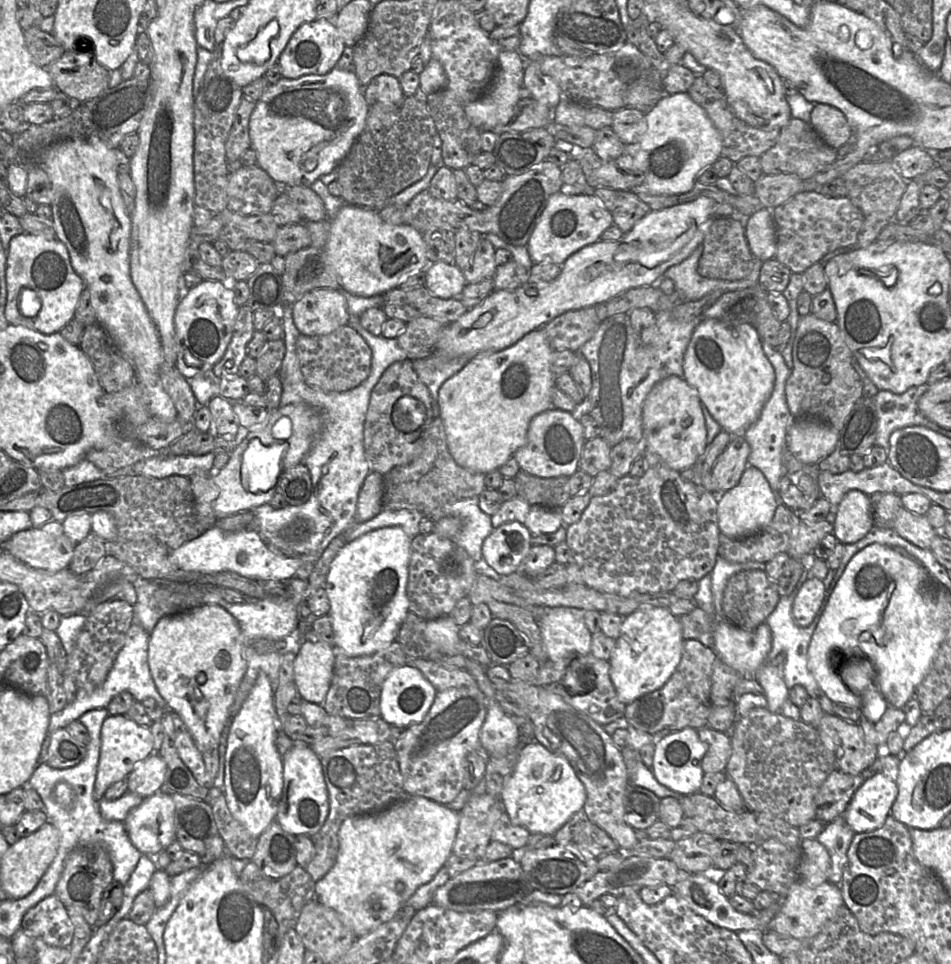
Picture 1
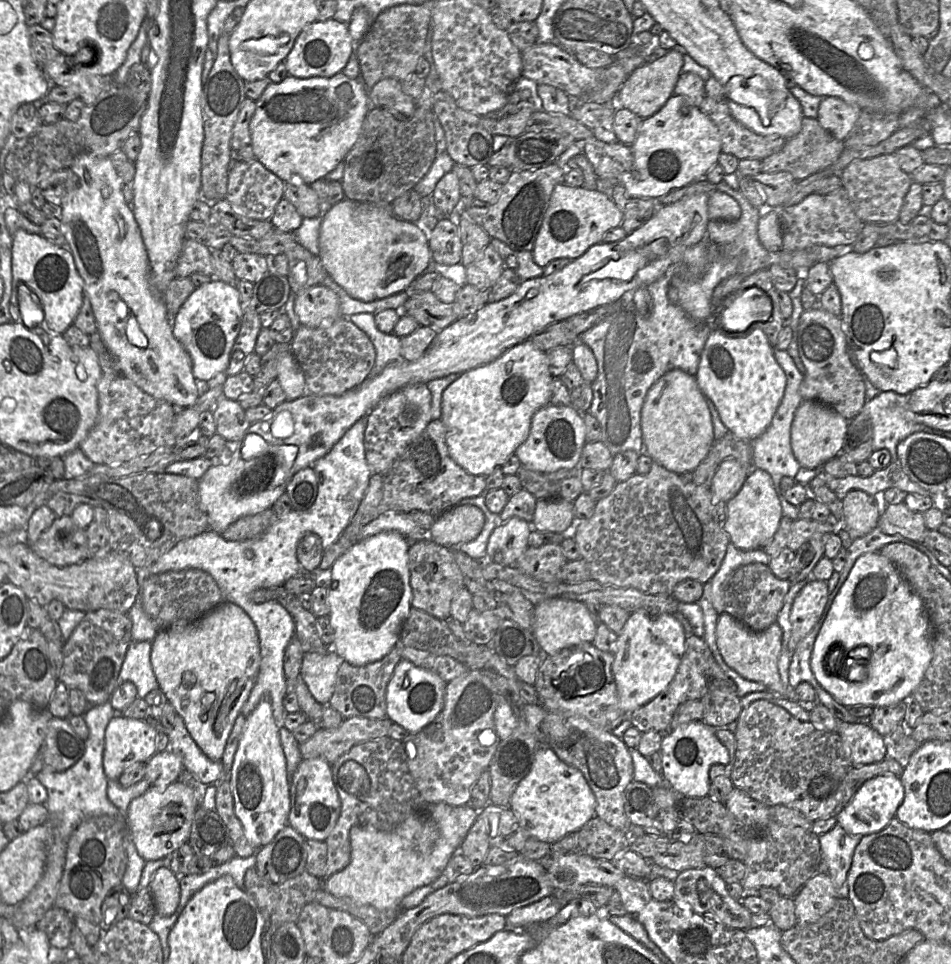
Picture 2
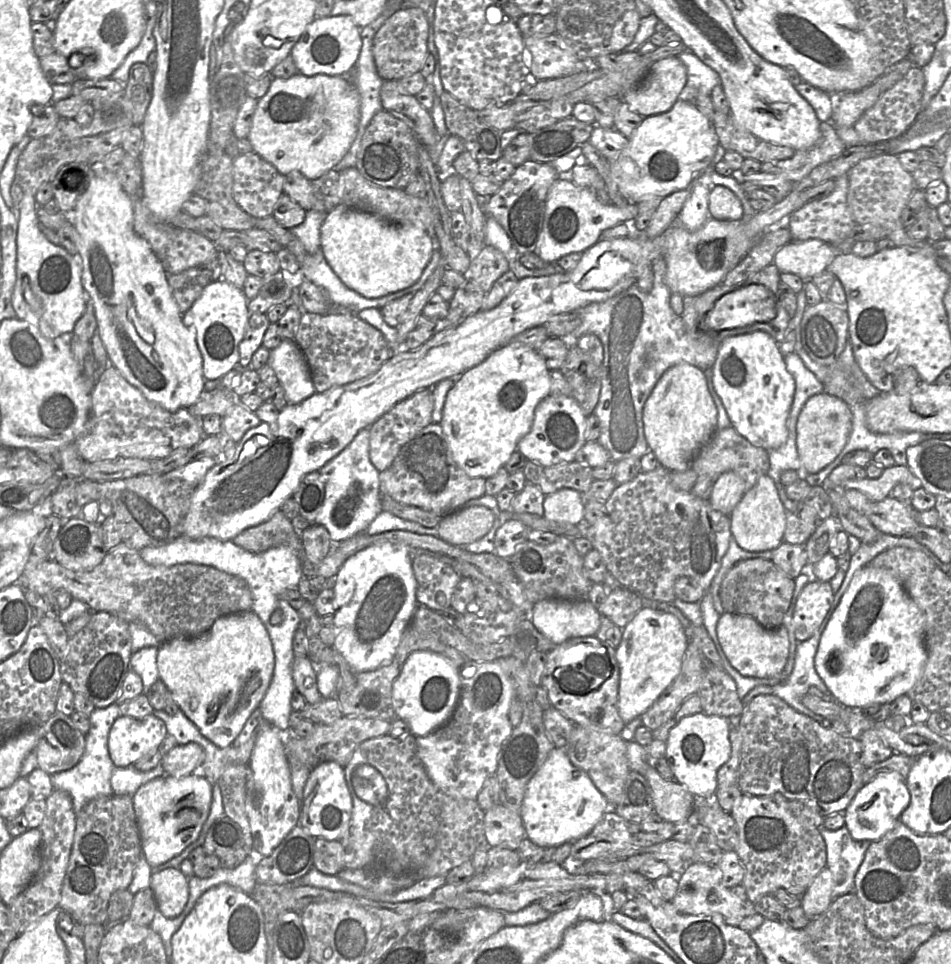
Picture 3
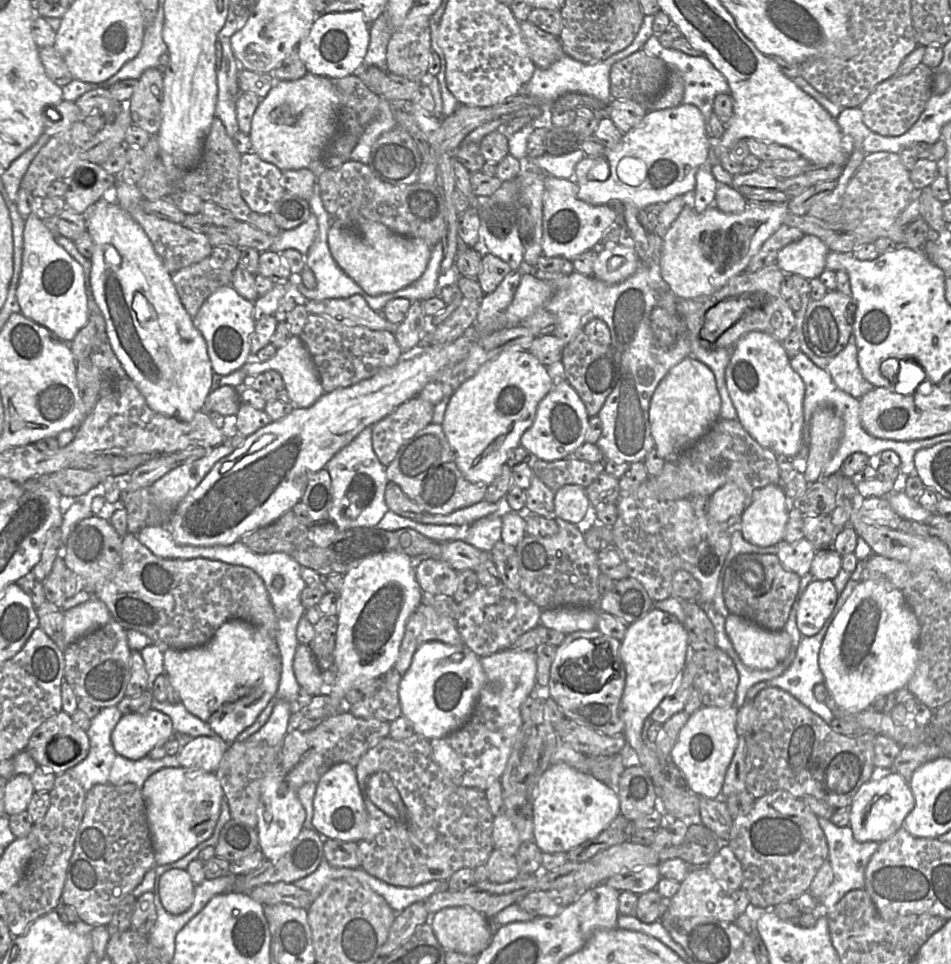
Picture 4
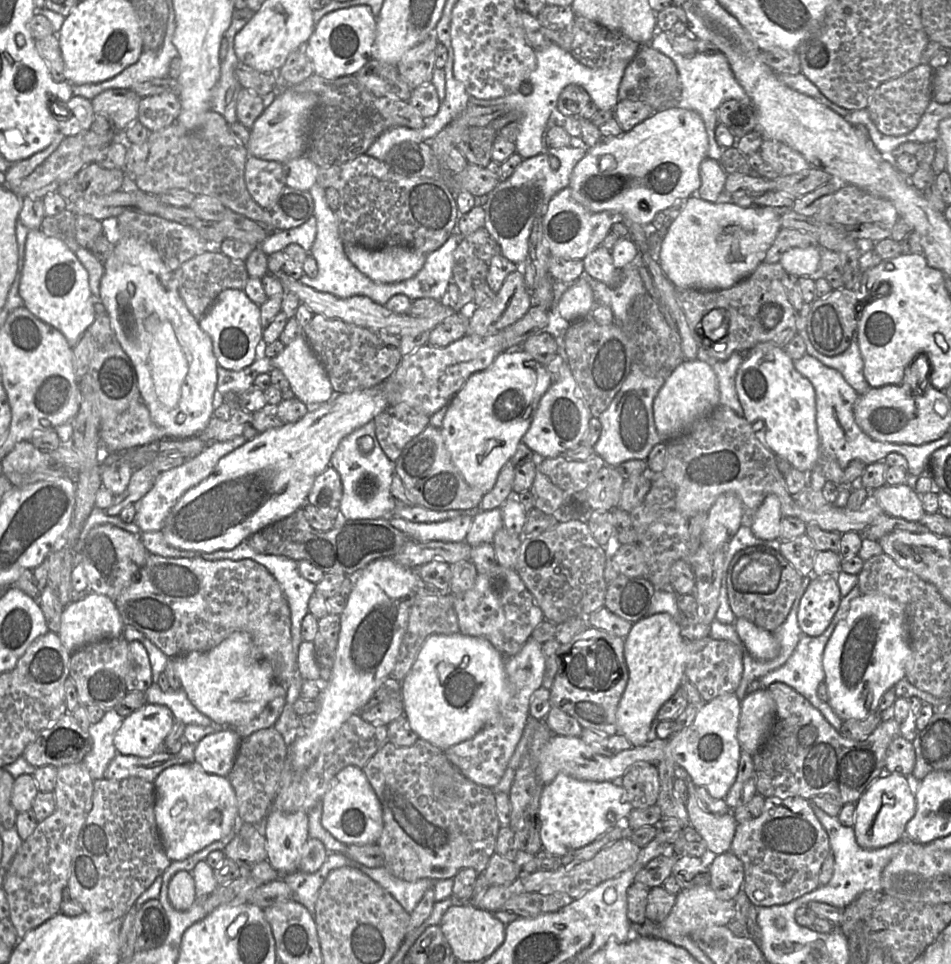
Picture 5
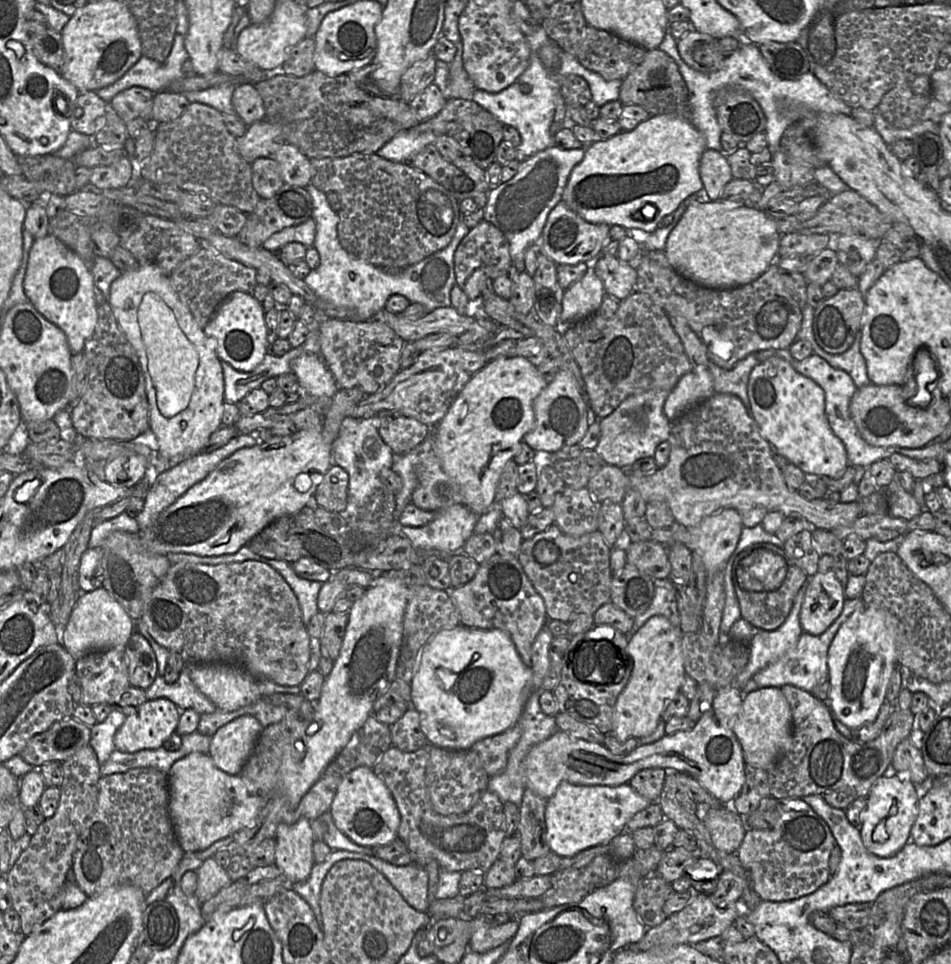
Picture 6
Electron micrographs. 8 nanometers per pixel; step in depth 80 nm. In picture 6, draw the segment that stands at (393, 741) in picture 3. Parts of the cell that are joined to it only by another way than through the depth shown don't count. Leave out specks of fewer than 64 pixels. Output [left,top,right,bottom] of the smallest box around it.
[372,745,507,872]

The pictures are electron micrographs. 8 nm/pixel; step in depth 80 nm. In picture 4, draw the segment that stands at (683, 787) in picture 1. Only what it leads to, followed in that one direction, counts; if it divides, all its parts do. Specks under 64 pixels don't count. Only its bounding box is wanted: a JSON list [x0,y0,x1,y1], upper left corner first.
[670,705,738,799]

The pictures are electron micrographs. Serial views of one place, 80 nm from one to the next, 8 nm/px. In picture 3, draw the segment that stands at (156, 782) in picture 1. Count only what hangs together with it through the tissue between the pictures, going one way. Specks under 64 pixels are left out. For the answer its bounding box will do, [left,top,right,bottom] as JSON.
[161,742,204,778]

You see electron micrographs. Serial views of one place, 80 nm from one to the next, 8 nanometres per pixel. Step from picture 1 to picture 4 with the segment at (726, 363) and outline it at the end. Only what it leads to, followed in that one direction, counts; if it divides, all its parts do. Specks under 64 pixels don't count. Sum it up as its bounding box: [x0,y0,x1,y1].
[725,331,805,458]

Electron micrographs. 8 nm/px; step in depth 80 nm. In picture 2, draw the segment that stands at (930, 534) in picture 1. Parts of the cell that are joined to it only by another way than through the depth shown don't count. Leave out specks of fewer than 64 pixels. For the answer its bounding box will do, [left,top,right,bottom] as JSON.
[877,502,927,544]

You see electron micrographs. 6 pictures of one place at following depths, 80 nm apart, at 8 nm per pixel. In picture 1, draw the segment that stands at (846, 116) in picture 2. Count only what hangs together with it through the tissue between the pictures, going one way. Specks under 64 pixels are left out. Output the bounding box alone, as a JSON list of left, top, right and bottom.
[809,103,852,149]

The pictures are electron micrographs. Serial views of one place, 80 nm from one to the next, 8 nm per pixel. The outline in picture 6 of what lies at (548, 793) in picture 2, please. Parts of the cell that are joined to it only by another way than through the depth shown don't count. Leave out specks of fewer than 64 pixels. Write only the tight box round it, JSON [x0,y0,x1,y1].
[545,781,653,857]

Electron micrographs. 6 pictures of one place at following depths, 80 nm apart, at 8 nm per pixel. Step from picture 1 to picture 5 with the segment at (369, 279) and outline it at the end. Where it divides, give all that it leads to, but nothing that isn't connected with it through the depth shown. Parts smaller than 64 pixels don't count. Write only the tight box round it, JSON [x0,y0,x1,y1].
[344,244,427,283]

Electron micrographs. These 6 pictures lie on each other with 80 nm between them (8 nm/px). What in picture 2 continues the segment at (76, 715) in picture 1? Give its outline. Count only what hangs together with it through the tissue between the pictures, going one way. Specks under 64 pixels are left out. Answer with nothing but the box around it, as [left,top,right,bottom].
[117,641,159,698]

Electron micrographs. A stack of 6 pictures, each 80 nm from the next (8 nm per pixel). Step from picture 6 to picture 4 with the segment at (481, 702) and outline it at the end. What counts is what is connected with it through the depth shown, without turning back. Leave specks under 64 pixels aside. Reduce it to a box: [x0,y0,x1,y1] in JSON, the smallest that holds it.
[399,642,484,741]

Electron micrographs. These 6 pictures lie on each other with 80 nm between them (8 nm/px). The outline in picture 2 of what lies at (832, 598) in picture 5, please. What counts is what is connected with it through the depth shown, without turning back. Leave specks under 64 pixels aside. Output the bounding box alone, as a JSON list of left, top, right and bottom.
[788,579,829,652]

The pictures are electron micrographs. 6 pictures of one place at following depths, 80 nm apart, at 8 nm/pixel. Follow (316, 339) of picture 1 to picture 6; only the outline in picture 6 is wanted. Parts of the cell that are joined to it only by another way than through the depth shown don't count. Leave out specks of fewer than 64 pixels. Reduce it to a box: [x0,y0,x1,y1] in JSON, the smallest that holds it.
[318,317,405,394]

